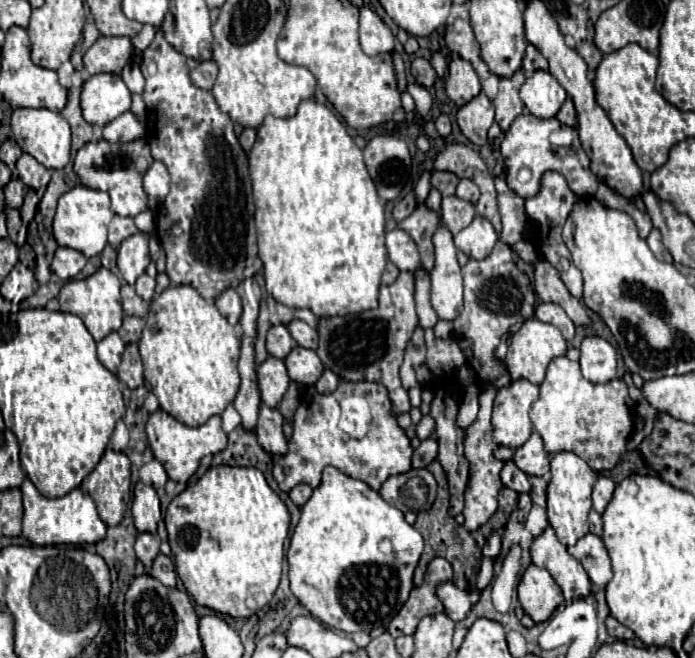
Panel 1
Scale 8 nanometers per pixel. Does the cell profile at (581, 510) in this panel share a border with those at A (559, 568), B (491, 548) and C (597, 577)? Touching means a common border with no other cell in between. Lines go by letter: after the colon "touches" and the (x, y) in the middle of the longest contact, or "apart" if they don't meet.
A: touches (557, 536)
B: apart
C: touches (577, 540)

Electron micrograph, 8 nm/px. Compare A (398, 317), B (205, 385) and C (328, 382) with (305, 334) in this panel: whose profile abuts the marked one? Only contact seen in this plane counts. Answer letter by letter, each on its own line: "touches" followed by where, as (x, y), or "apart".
A: touches (318, 339)
B: apart
C: apart

